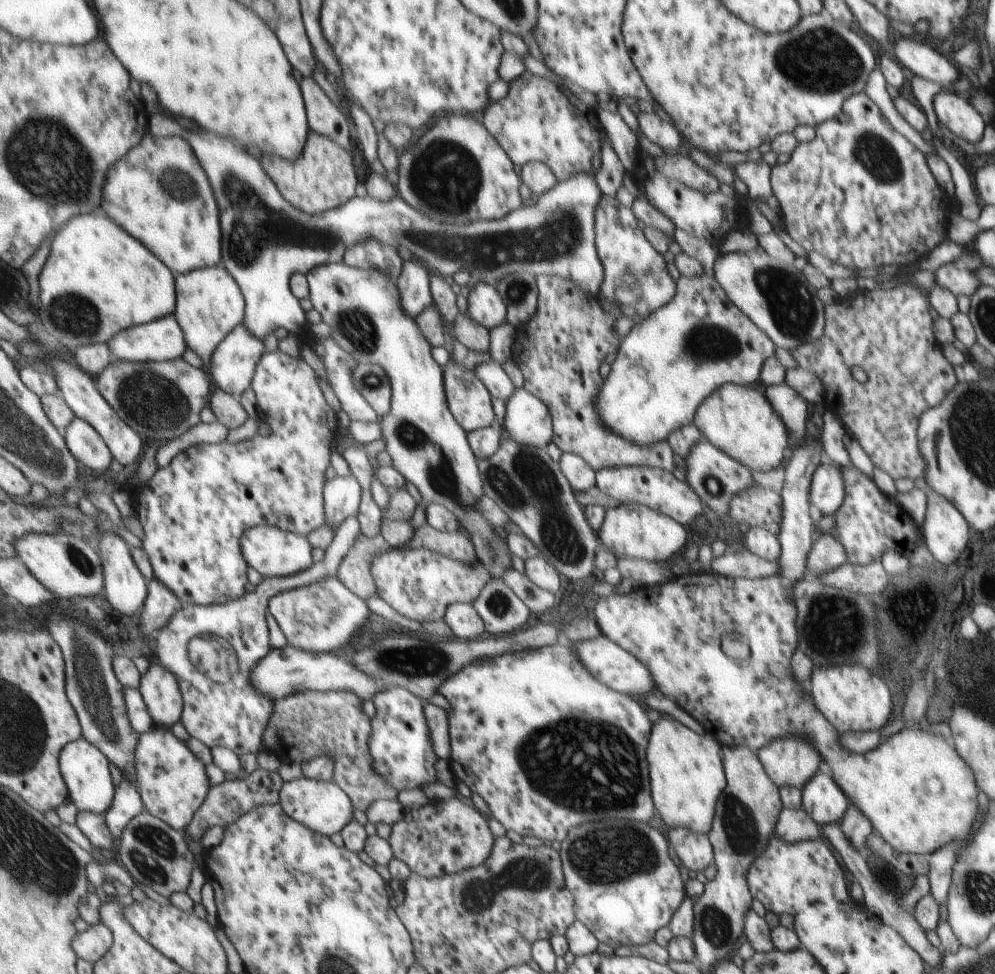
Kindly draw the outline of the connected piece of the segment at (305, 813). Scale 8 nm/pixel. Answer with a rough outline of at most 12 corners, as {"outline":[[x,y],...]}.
{"outline":[[334,781],[284,782],[281,805],[327,836],[355,818]]}

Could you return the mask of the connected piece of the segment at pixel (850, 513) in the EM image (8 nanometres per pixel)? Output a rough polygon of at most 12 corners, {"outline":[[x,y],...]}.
{"outline":[[856,465],[830,534],[846,563],[924,547],[920,526]]}

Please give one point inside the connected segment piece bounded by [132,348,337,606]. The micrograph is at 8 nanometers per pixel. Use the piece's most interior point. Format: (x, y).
(195, 513)

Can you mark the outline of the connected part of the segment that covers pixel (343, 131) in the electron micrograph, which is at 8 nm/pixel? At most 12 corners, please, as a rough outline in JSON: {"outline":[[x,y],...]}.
{"outline":[[301,76],[313,131],[350,151],[350,118],[314,78]]}

